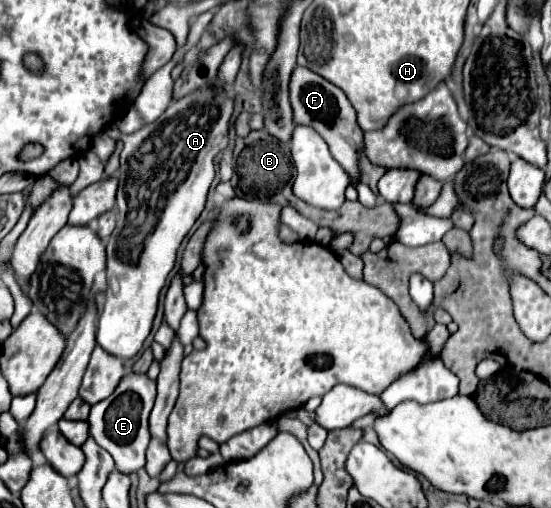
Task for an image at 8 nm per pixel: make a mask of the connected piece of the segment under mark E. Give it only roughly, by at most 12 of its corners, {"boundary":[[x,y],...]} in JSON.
{"boundary":[[130,371],[92,405],[90,435],[118,471],[144,467],[156,383]]}

